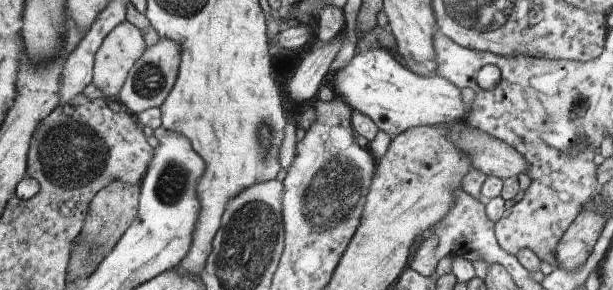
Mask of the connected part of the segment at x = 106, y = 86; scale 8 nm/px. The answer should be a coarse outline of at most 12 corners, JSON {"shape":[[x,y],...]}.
{"shape":[[131,21],[119,23],[95,53],[92,78],[117,99],[145,49]]}

